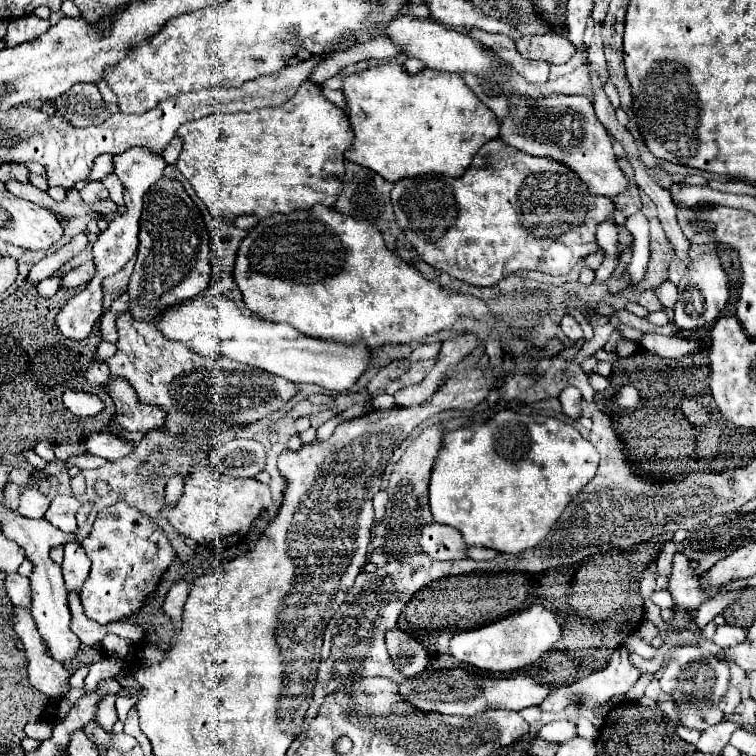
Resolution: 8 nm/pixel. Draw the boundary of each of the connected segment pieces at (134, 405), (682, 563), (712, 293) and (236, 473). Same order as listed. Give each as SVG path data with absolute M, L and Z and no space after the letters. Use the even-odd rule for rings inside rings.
M109 379L105 389L117 407L117 415L107 425L109 433L123 433L123 431L167 433L165 413L161 411L161 407L139 403L137 395L133 393L133 387L127 385L125 379Z
M675 553L675 563L673 563L673 573L667 585L671 597L677 601L679 607L687 611L699 609L701 603L707 601L707 595L699 587L699 577L695 575L693 567L689 565L689 559L681 553Z
M705 253L703 257L691 261L689 267L685 269L677 289L679 289L679 299L677 299L675 309L673 309L673 323L683 331L697 329L697 327L703 327L703 325L711 325L717 319L719 311L725 307L727 297L729 297L727 275L721 269L719 257L713 255L713 253Z
M233 439L209 453L211 465L229 477L255 477L265 467L263 445L255 439Z

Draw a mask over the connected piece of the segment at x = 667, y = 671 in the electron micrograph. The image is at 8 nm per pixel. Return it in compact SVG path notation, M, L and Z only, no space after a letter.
M683 645L683 647L673 649L671 659L661 673L659 683L661 683L661 689L675 699L679 713L689 713L689 715L681 715L679 723L683 727L697 729L699 733L703 733L707 727L717 725L725 719L723 711L717 705L729 689L729 675L731 673L729 673L729 665L725 659L711 655L703 651L701 647Z

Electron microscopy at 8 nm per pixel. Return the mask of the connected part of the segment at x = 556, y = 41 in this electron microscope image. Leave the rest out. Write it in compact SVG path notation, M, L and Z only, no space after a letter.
M543 35L543 37L521 37L517 51L529 59L541 59L547 63L567 63L575 53L575 45L567 37Z

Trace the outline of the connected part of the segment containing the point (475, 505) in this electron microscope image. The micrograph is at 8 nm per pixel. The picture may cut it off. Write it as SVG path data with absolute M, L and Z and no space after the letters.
M503 411L481 425L473 423L445 435L429 483L431 513L437 523L455 527L467 545L481 545L499 553L517 555L537 547L545 539L563 509L595 477L597 465L597 449L583 439L575 427L555 417Z

